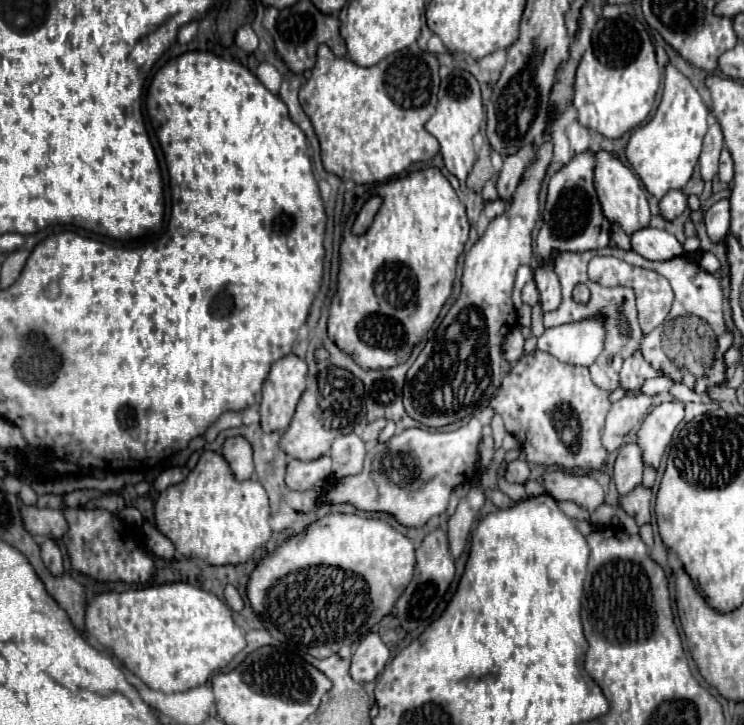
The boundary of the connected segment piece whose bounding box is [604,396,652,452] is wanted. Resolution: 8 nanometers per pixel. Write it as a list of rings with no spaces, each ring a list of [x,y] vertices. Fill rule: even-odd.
[[[636,396],[636,398],[624,398],[622,402],[610,408],[604,430],[604,448],[608,452],[614,452],[624,444],[624,438],[630,432],[634,432],[634,428],[642,422],[650,404],[652,404],[650,396]]]

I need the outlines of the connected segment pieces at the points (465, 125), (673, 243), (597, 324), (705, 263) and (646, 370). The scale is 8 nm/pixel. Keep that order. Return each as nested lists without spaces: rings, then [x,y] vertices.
[[[454,70],[448,78],[442,80],[438,92],[438,106],[434,116],[426,122],[426,130],[440,142],[440,154],[444,158],[444,166],[460,182],[466,180],[468,172],[476,162],[476,150],[472,138],[480,130],[482,120],[484,120],[484,104],[480,98],[478,80],[468,70]]]
[[[658,228],[638,230],[638,234],[634,234],[630,240],[632,240],[632,250],[646,260],[668,262],[684,254],[680,242],[666,230],[658,230]]]
[[[582,320],[548,328],[538,338],[538,350],[556,356],[566,364],[590,366],[604,346],[602,320]]]
[[[704,252],[704,254],[702,254],[702,260],[700,260],[700,266],[702,266],[706,272],[714,274],[714,272],[720,268],[720,262],[718,262],[718,258],[716,258],[712,252]]]
[[[632,354],[628,358],[628,362],[624,362],[622,366],[622,372],[620,372],[620,384],[624,388],[628,388],[630,394],[640,394],[640,388],[642,384],[648,380],[648,378],[660,378],[664,376],[664,372],[660,370],[654,370],[644,358],[642,354]]]

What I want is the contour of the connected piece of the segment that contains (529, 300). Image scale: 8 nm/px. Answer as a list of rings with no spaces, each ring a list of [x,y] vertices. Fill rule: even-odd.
[[[534,280],[525,284],[522,290],[522,302],[530,306],[534,306],[539,301],[539,292]]]

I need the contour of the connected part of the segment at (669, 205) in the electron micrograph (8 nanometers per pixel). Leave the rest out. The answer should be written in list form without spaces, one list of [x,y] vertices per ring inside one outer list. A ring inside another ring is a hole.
[[[670,190],[660,202],[660,214],[666,220],[674,220],[676,216],[680,216],[686,208],[688,208],[688,196],[682,190]]]

